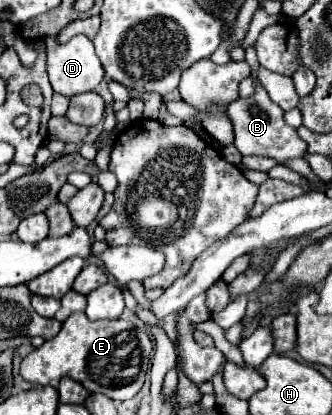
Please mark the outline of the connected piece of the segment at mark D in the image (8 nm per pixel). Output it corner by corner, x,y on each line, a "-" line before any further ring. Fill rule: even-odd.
78,35
72,37
68,43
60,45
54,43
54,39
46,39
46,47
48,47
48,77
52,83
52,89
56,93
62,93
66,97
78,95
78,93
86,93
86,91
94,91
96,85
102,81
104,77
104,69
94,53
94,45
88,37

